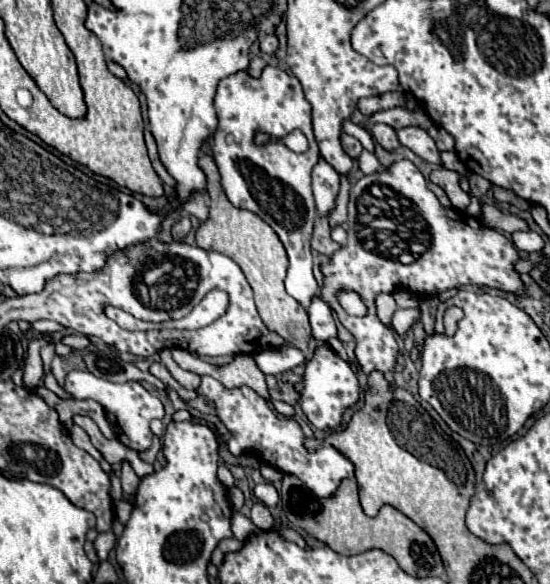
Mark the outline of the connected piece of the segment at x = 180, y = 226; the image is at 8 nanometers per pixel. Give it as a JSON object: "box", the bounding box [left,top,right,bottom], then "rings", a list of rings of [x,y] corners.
{"box":[173,218,191,242],"rings":[[[179,218],[175,224],[173,224],[173,236],[181,242],[185,236],[187,236],[187,232],[191,230],[191,220],[189,218]]]}

